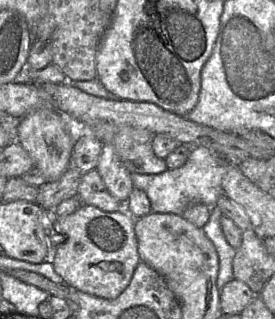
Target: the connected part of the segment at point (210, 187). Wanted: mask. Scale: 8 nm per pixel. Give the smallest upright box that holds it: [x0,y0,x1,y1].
[131,147,224,215]

